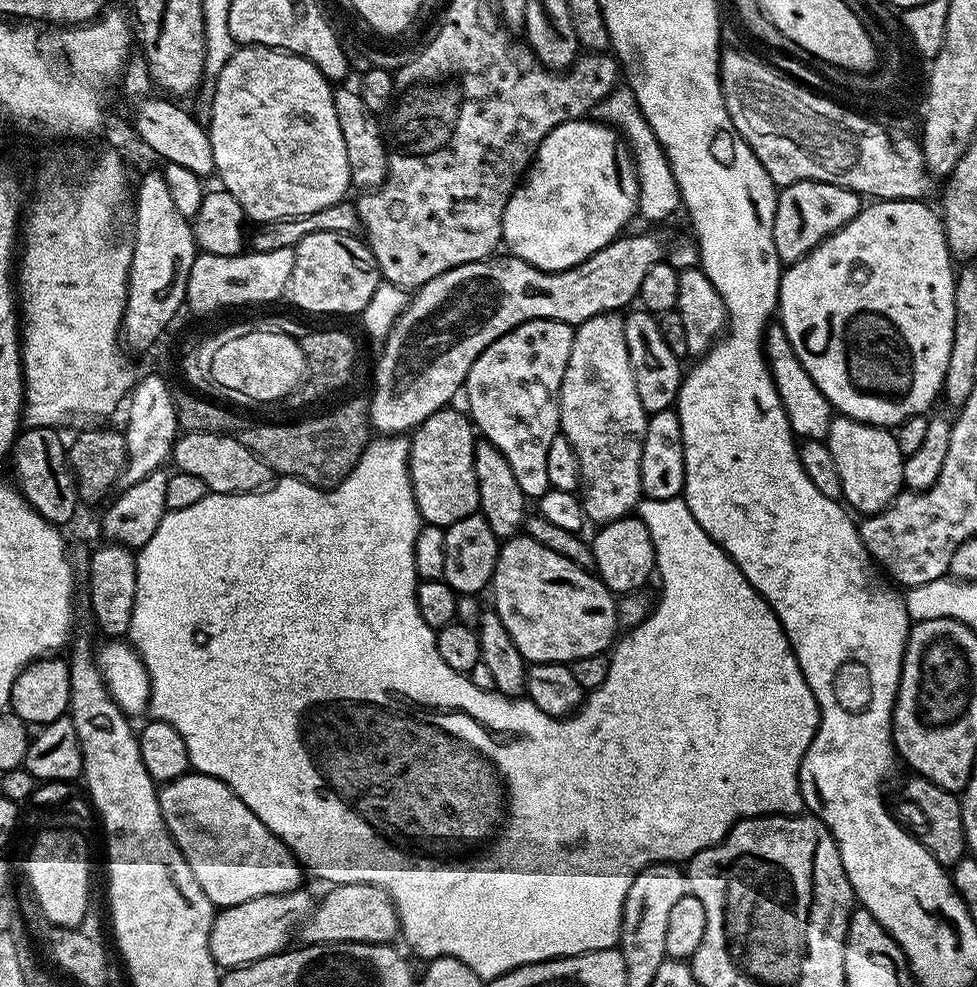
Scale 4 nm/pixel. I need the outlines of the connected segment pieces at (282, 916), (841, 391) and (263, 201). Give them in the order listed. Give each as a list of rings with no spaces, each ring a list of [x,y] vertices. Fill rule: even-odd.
[[[305,890],[295,892],[283,892],[282,894],[270,894],[250,898],[250,902],[238,902],[229,908],[221,908],[212,917],[212,929],[210,930],[210,954],[214,962],[221,969],[240,968],[243,964],[253,964],[255,960],[261,960],[267,956],[273,956],[285,951],[289,947],[288,939],[304,923],[304,919],[312,913],[314,907],[314,896]]]
[[[876,200],[869,206],[861,207],[859,214],[846,226],[842,226],[833,236],[828,236],[810,254],[798,262],[787,265],[780,277],[780,303],[778,323],[786,330],[794,354],[806,366],[806,374],[814,378],[818,390],[826,394],[833,409],[841,416],[849,416],[858,422],[877,424],[879,428],[895,429],[896,425],[915,416],[925,415],[944,387],[946,366],[950,362],[950,346],[954,342],[954,286],[956,272],[952,263],[954,257],[948,250],[948,239],[944,233],[943,219],[932,208],[927,208],[924,200]]]
[[[259,46],[237,47],[235,54],[222,68],[222,74],[214,78],[216,89],[212,92],[212,109],[208,112],[206,127],[210,138],[210,150],[214,150],[215,175],[220,176],[223,191],[229,192],[242,206],[245,217],[256,224],[264,224],[268,220],[278,218],[294,218],[302,214],[314,214],[314,210],[326,210],[326,206],[334,206],[343,201],[350,192],[352,179],[350,178],[350,166],[346,162],[346,138],[342,138],[342,129],[338,126],[338,114],[334,114],[334,88],[330,81],[310,62],[301,56],[295,56],[292,52],[283,52],[281,48],[262,48]]]

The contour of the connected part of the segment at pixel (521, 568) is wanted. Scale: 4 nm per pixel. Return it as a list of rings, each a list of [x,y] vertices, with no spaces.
[[[526,534],[511,536],[501,543],[491,592],[491,607],[498,618],[502,618],[502,626],[506,626],[510,638],[514,638],[514,646],[518,646],[525,660],[532,664],[571,665],[578,658],[607,653],[617,639],[618,600],[614,593],[589,569],[580,568],[570,558],[562,558],[562,554],[554,554],[554,550],[546,550],[546,546],[534,542],[534,538]]]

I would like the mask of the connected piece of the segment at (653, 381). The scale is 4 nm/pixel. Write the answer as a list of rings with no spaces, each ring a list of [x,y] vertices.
[[[647,310],[639,311],[629,311],[624,316],[626,346],[630,350],[630,366],[634,370],[638,402],[642,402],[645,413],[651,414],[675,405],[682,383],[682,368],[680,372],[682,360],[672,353],[670,346],[666,346],[666,338],[662,338],[659,319]]]

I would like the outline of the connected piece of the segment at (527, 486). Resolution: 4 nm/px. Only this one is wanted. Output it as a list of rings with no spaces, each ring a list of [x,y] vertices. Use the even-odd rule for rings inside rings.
[[[531,320],[502,338],[498,338],[470,366],[466,385],[468,392],[467,415],[483,439],[491,442],[510,462],[518,486],[526,498],[539,498],[549,490],[550,473],[546,470],[546,454],[550,454],[550,442],[560,432],[560,387],[566,374],[566,362],[570,362],[573,325],[553,320]]]

